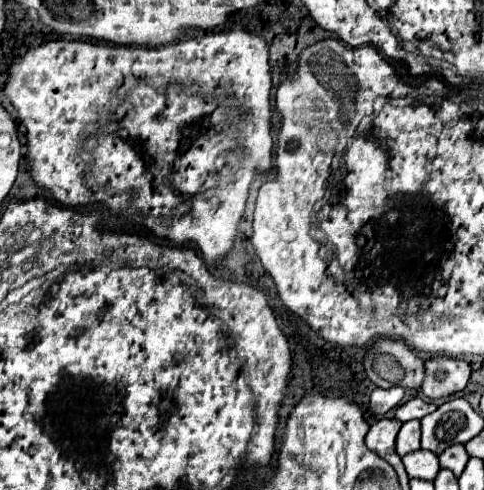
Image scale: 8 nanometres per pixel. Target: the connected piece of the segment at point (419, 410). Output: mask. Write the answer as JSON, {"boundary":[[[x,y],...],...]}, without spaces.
{"boundary":[[[413,397],[411,401],[403,403],[397,407],[395,411],[395,417],[405,423],[405,421],[411,421],[411,419],[423,419],[425,415],[433,413],[437,409],[437,405],[433,401],[427,401],[427,399],[421,399],[421,397]]]}

